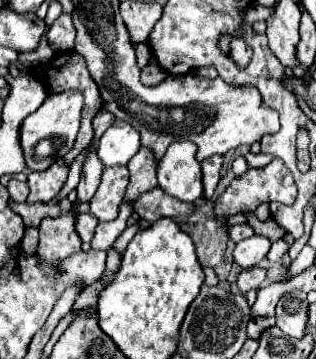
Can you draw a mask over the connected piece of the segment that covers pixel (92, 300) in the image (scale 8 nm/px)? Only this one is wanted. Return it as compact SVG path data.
M96 281L88 286L75 300L75 310L81 310L90 306L97 307L99 294L104 287L105 286L101 281Z

